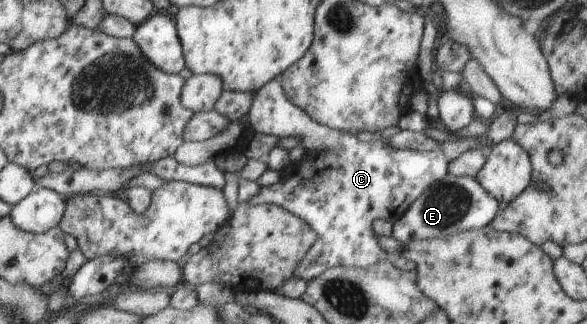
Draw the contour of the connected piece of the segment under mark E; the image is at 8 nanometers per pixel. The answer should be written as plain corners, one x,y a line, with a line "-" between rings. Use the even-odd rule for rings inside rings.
448,173
440,182
434,182
410,208
393,223
392,234
399,242
430,240
459,232
478,230
490,225
499,212
499,202
488,194
477,178
454,176

